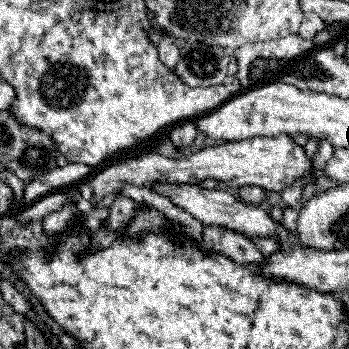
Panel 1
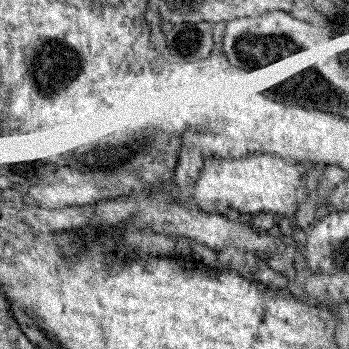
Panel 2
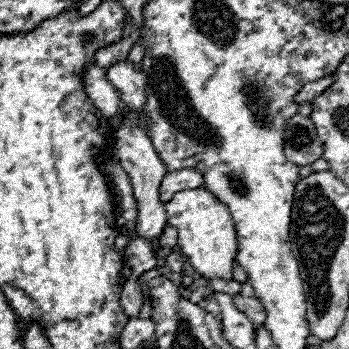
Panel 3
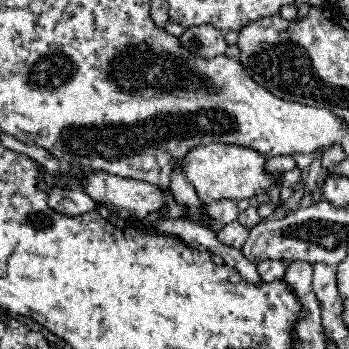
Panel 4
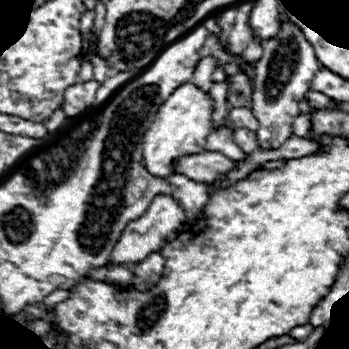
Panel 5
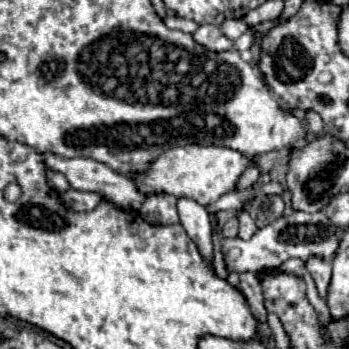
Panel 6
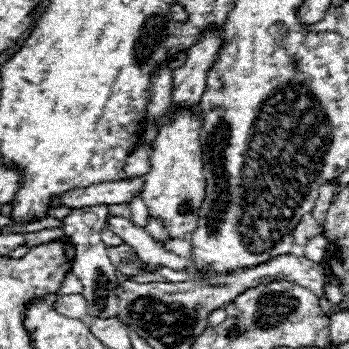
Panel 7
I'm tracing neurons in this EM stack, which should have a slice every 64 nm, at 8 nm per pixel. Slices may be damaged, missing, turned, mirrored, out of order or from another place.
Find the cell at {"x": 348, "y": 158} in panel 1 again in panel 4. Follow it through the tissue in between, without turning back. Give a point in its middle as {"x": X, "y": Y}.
{"x": 342, "y": 192}

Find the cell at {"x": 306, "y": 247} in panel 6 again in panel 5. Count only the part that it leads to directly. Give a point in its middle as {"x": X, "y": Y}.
{"x": 283, "y": 74}

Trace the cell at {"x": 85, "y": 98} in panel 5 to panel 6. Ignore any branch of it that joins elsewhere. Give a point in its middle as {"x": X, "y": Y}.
{"x": 212, "y": 36}

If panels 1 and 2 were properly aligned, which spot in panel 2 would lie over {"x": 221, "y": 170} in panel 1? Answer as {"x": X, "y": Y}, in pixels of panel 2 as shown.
{"x": 232, "y": 194}

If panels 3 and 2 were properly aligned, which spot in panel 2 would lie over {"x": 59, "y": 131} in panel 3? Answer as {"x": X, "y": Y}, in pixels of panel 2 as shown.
{"x": 89, "y": 274}

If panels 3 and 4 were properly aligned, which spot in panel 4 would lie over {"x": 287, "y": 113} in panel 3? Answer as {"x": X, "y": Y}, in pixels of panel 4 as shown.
{"x": 168, "y": 46}

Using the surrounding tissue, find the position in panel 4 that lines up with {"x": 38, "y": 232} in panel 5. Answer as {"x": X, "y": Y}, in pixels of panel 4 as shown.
{"x": 55, "y": 90}

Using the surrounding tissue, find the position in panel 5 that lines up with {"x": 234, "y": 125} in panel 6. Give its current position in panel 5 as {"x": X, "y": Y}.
{"x": 149, "y": 88}

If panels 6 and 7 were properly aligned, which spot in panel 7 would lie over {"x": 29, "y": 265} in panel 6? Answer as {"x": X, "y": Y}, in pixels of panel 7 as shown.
{"x": 102, "y": 19}

